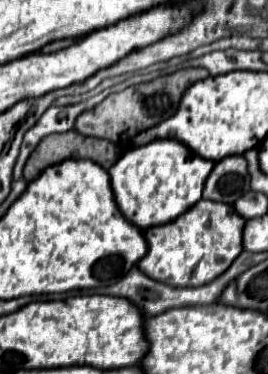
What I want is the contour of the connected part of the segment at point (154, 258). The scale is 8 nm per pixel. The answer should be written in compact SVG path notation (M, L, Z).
M200 200L192 210L168 222L166 226L154 226L144 232L148 242L148 254L138 262L138 268L170 286L204 286L224 274L226 268L238 258L244 250L242 246L242 230L246 220L240 214L234 214L234 206L226 206L224 202Z

